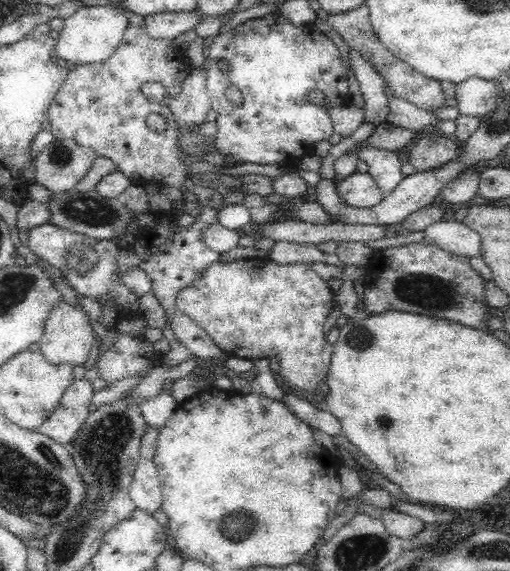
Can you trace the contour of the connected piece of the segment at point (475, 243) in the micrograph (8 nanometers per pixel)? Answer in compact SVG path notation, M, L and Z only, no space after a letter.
M448 217L425 229L426 237L442 250L458 256L480 256L480 236L460 221Z

